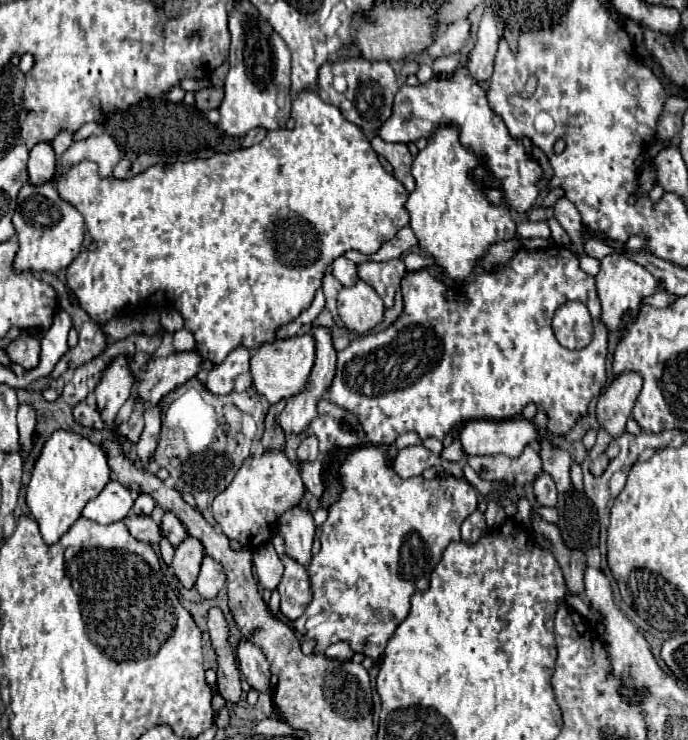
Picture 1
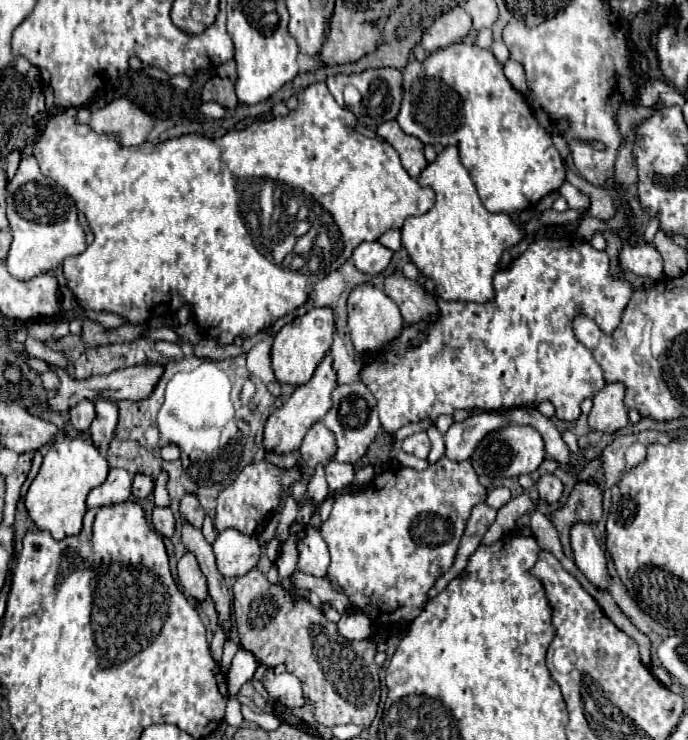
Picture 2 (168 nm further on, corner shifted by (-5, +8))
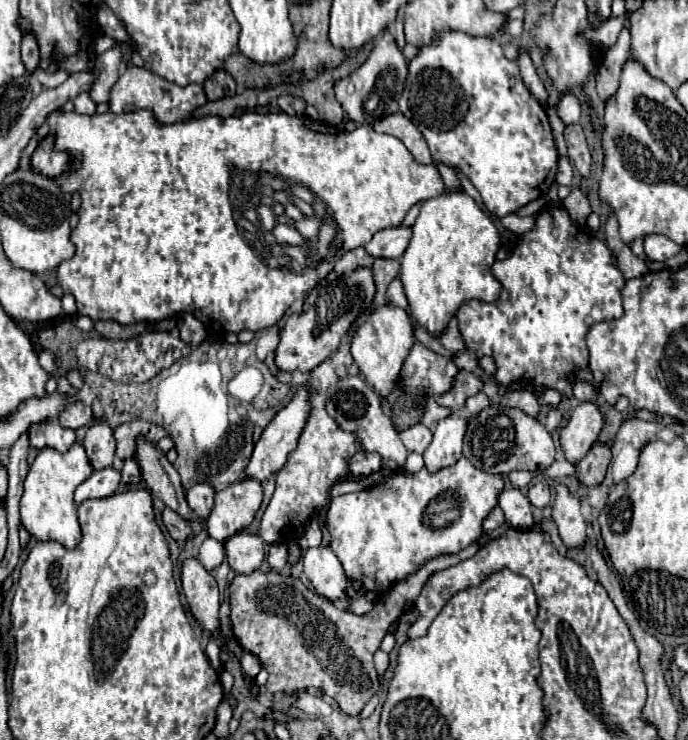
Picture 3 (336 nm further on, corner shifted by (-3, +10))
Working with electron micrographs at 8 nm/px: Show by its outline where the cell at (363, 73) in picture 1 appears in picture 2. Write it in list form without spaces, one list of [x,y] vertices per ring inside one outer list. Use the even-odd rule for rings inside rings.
[[[382,67],[382,69],[366,69],[362,73],[352,73],[352,75],[334,75],[334,77],[328,77],[326,85],[328,85],[330,93],[334,95],[334,99],[342,107],[348,107],[342,101],[342,89],[348,83],[352,83],[360,91],[360,95],[362,95],[362,105],[360,105],[360,111],[358,111],[358,123],[362,123],[368,129],[376,131],[376,127],[380,123],[396,119],[396,115],[400,111],[400,101],[402,101],[402,73],[398,69],[394,69],[394,67]]]

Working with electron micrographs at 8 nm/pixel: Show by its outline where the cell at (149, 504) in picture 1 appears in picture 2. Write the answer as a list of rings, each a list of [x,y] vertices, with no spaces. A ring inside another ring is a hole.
[[[136,473],[136,475],[134,475],[134,481],[132,481],[132,495],[134,495],[136,499],[148,497],[148,495],[152,493],[152,489],[154,489],[152,477],[142,475],[142,473]]]

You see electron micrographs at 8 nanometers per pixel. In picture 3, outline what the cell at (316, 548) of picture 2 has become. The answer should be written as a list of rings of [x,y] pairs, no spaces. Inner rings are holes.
[[[316,547],[306,549],[302,555],[304,561],[304,575],[316,589],[316,593],[324,595],[330,601],[336,601],[346,595],[348,579],[344,575],[342,563],[338,561],[336,553],[330,547]]]

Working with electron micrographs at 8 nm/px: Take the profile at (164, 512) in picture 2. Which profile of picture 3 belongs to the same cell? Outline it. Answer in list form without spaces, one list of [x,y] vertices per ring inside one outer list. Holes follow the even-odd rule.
[[[164,509],[162,511],[162,523],[168,529],[170,537],[176,539],[176,541],[190,539],[200,529],[200,523],[188,523],[188,521],[184,521],[180,515],[176,515],[170,509]]]

